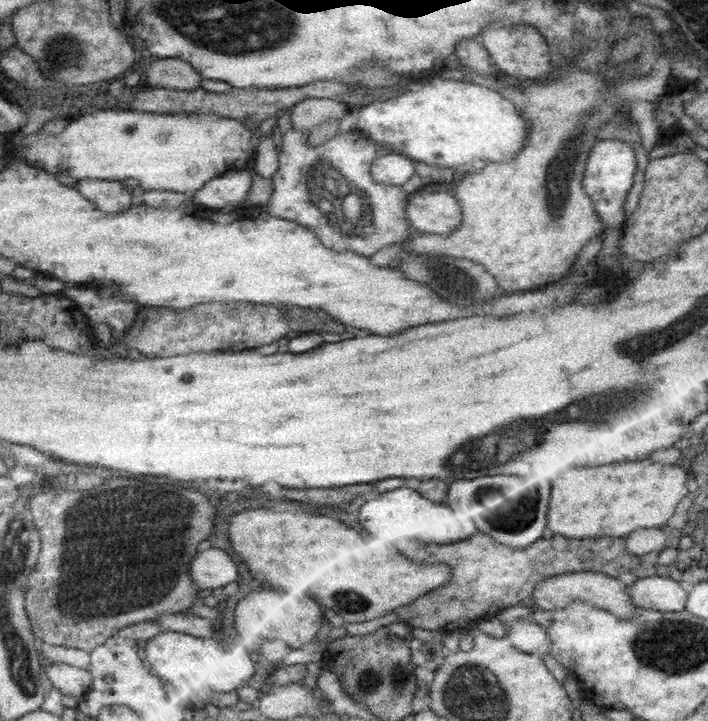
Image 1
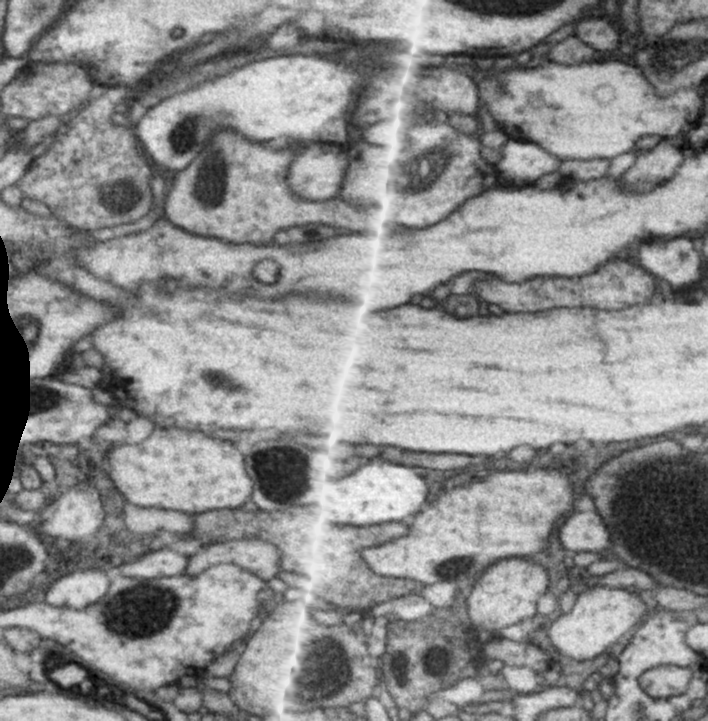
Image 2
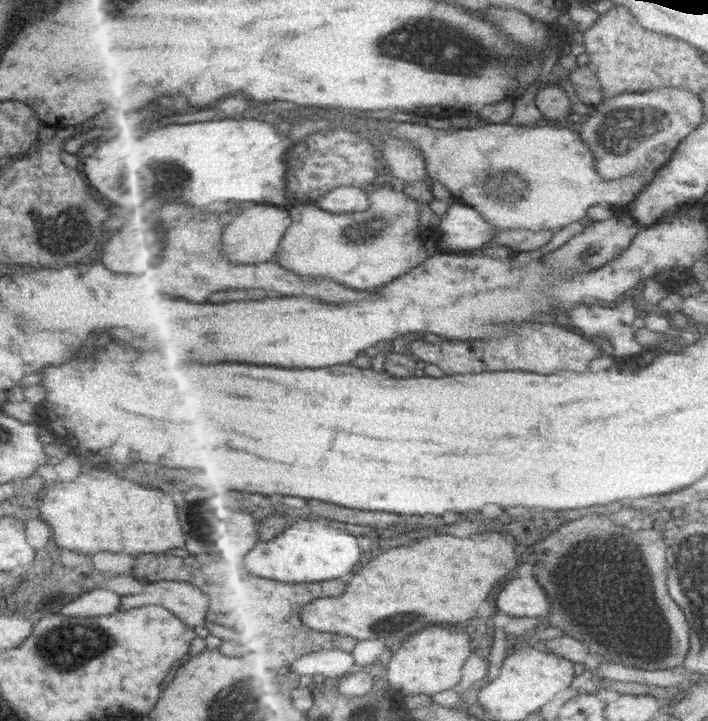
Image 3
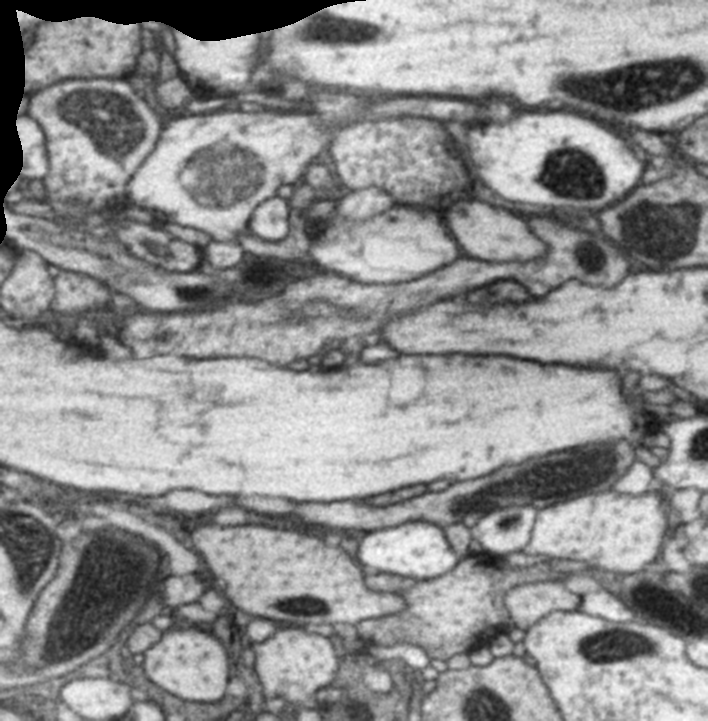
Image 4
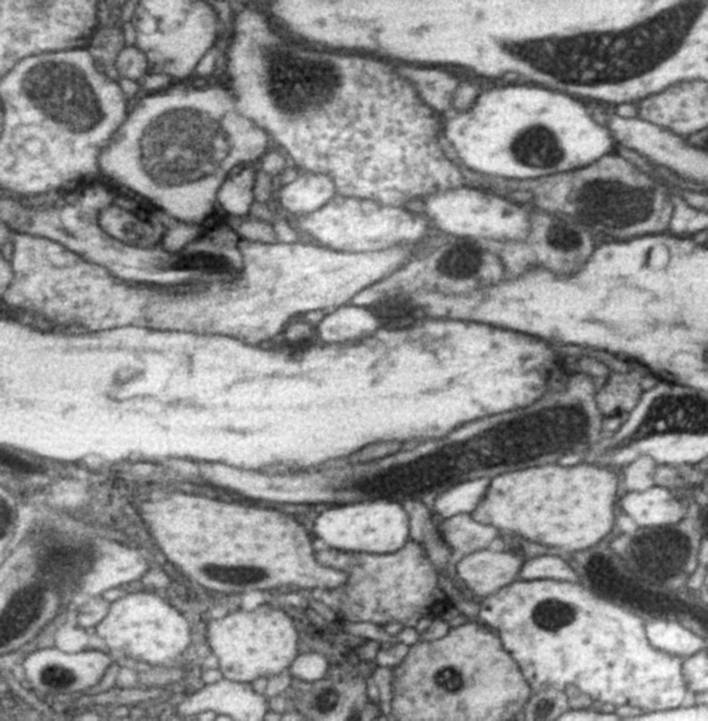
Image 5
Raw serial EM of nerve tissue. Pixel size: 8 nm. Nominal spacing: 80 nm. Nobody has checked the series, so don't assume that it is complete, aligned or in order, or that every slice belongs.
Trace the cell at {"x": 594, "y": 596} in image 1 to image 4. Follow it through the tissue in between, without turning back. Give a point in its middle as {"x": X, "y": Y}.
{"x": 528, "y": 603}

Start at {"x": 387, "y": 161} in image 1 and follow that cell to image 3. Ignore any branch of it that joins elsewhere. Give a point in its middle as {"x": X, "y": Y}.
{"x": 343, "y": 200}

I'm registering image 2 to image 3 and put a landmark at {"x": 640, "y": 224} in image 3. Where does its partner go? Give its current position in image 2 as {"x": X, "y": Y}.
{"x": 691, "y": 152}

